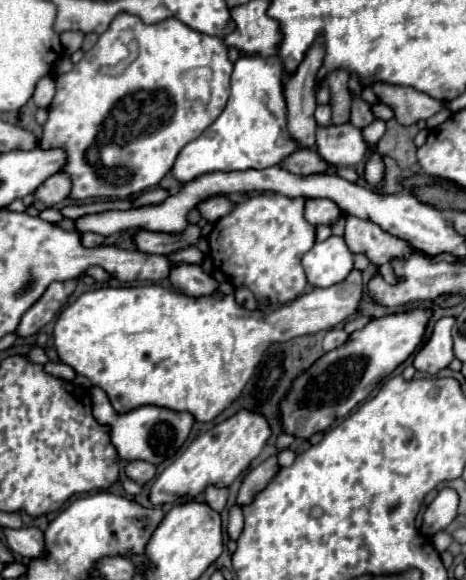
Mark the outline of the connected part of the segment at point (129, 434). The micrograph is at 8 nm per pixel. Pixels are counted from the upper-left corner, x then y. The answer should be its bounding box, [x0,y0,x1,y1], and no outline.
[91,388,195,464]

